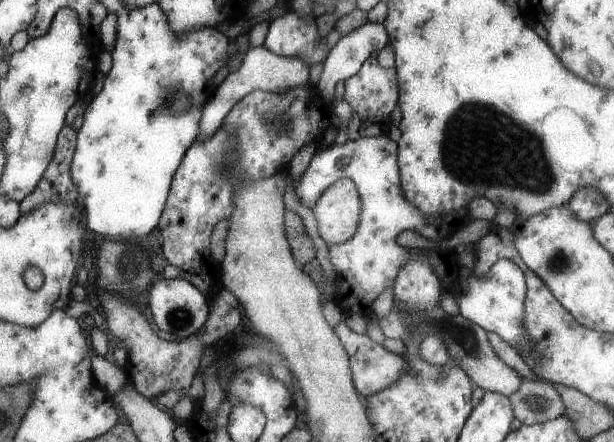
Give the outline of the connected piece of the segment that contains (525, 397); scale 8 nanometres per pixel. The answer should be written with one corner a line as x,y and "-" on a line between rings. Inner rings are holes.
523,379
523,384
509,398
515,418
526,426
562,417
567,410
557,386
545,379

